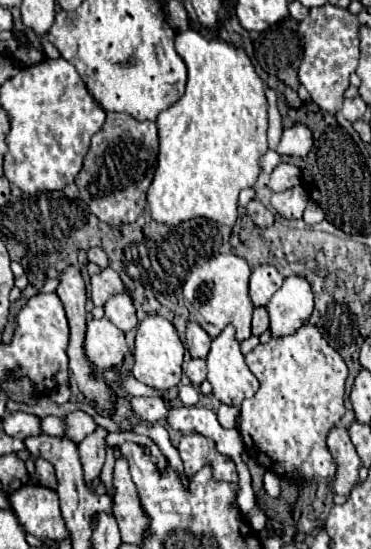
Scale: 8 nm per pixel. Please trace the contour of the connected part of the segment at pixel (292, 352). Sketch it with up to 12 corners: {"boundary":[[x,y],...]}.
{"boundary":[[313,325],[245,355],[239,433],[265,467],[333,479],[347,367]]}

